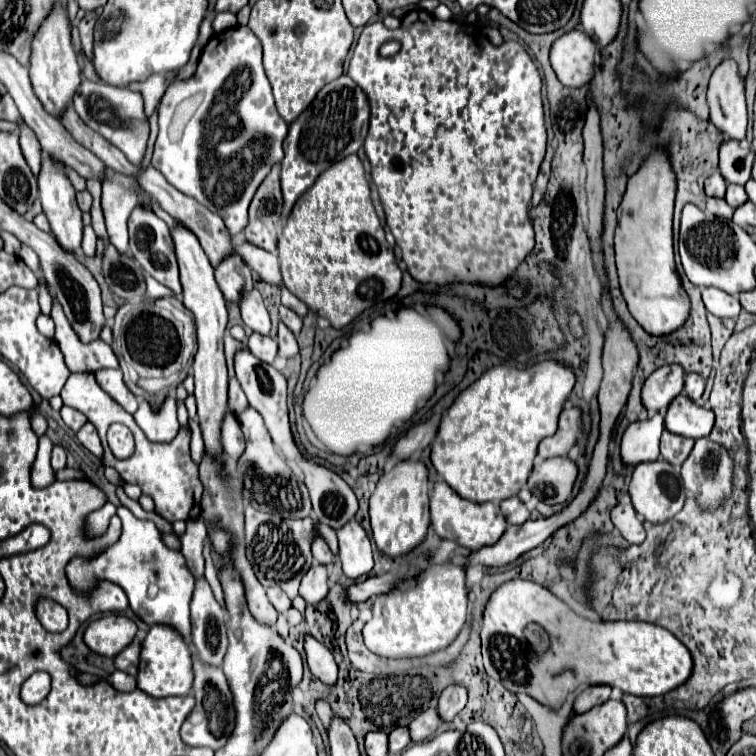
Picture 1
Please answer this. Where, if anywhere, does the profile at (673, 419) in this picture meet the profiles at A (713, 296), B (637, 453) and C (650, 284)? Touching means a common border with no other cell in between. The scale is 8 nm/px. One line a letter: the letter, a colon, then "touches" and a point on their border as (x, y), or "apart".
A: apart
B: touches (663, 420)
C: apart

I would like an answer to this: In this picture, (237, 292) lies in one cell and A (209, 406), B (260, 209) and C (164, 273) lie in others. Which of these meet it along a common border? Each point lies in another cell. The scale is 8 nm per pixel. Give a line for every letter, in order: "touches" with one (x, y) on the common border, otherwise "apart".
A: touches (219, 286)
B: apart
C: apart

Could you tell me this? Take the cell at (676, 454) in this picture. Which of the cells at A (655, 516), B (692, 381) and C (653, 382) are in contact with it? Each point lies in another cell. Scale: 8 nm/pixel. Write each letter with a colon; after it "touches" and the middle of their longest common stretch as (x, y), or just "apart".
A: touches (669, 462)
B: apart
C: apart

